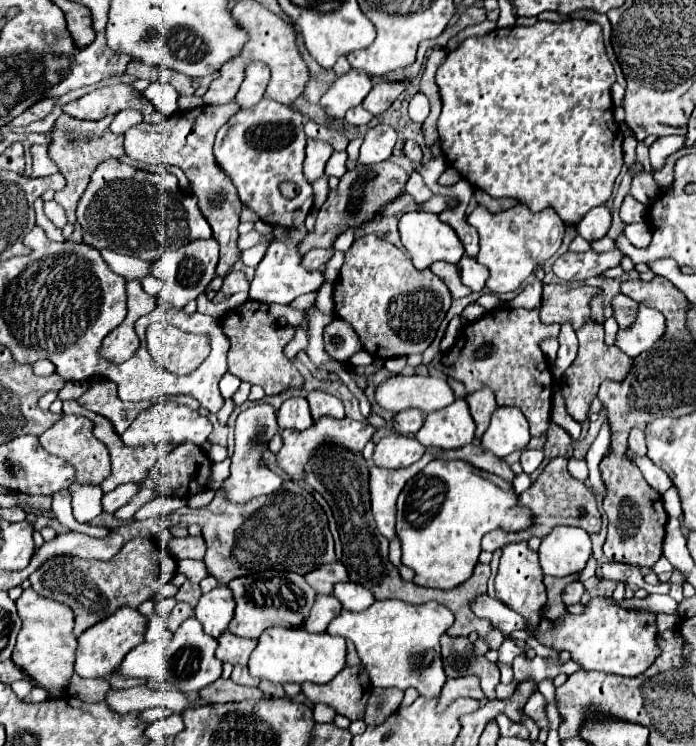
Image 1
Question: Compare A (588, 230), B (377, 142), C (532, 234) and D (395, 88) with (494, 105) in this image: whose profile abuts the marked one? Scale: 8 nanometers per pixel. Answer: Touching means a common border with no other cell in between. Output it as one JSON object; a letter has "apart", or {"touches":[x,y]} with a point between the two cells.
{"A":{"touches":[589,210]},"B":"apart","C":{"touches":[544,210]},"D":"apart"}

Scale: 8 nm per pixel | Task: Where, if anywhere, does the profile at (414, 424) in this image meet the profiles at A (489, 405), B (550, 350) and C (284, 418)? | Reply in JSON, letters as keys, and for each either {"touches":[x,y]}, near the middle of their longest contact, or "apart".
{"A":"apart","B":"apart","C":"apart"}

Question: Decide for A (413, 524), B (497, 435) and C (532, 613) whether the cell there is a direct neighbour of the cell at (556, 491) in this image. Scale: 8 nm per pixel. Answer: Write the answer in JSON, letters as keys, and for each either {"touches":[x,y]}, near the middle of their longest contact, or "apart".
{"A":{"touches":[513,532]},"B":"apart","C":{"touches":[514,542]}}

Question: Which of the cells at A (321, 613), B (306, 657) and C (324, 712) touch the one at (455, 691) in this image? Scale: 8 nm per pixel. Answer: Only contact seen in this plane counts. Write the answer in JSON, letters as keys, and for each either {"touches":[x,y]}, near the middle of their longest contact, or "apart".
{"A":"apart","B":"apart","C":"apart"}

